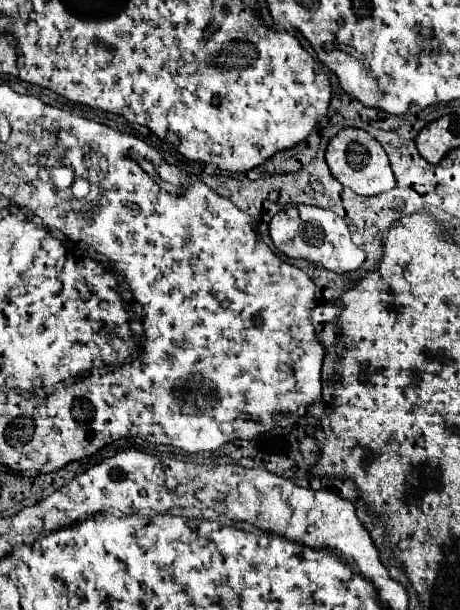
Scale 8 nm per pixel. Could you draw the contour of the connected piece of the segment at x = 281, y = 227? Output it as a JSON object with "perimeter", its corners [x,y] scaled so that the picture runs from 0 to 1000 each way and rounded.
{"perimeter":[[[661,333],[648,336],[643,343],[648,343],[648,356],[639,356],[639,359],[626,356],[622,346],[604,346],[591,356],[587,389],[600,402],[600,408],[609,408],[613,415],[622,415],[635,425],[665,425],[665,428],[687,431],[726,448],[774,444],[791,431],[796,415],[765,398],[757,369],[748,366],[743,356],[735,356],[717,343],[696,343],[696,339],[661,336]]]}

